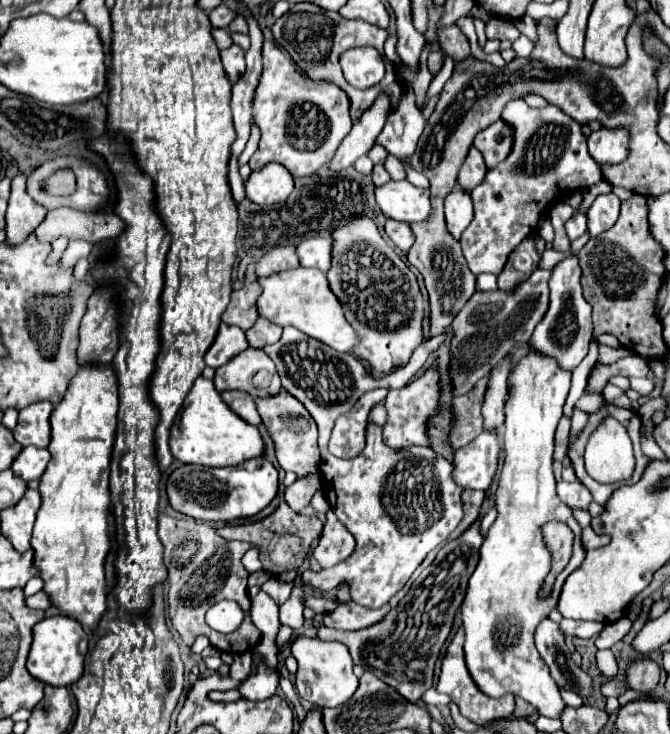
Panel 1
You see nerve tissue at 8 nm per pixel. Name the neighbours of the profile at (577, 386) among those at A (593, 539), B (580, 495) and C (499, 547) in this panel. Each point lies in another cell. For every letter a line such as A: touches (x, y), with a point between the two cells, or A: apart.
A: apart
B: apart
C: touches (567, 394)

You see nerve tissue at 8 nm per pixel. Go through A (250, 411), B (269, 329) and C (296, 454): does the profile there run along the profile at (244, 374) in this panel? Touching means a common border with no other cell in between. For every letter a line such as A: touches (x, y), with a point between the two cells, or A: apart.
A: touches (241, 391)
B: touches (256, 347)
C: touches (268, 396)

